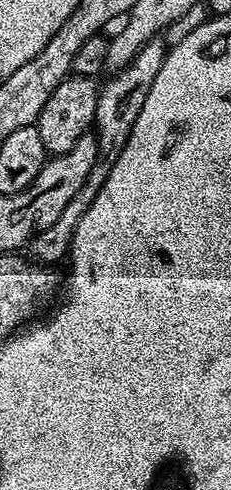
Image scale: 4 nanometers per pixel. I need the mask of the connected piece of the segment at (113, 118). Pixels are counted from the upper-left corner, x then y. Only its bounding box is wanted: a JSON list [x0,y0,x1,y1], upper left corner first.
[29,39,167,267]

